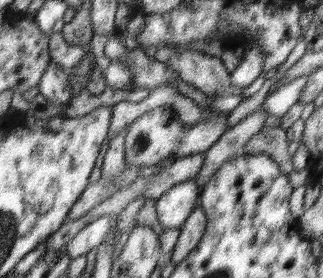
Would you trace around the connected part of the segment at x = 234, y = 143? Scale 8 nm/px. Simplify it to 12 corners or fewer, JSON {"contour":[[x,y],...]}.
{"contour":[[254,111],[207,149],[194,179],[199,195],[210,176],[235,157],[269,116]]}

